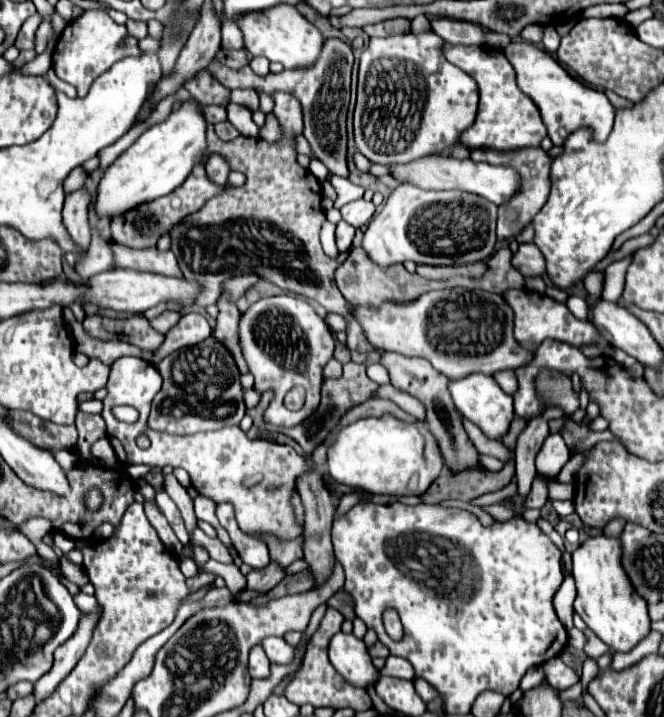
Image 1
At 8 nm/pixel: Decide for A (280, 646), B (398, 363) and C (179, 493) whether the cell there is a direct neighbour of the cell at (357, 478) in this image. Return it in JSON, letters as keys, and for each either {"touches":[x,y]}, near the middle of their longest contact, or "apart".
{"A":"apart","B":{"touches":[436,442]},"C":"apart"}

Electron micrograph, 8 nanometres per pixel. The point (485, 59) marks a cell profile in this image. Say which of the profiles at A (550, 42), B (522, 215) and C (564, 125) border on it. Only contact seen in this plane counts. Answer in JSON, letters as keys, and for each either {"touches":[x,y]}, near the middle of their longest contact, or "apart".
{"A":"apart","B":{"touches":[504,150]},"C":{"touches":[524,92]}}

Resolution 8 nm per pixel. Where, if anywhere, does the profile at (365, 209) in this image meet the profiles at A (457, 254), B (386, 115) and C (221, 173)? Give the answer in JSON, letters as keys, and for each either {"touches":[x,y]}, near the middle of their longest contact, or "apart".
{"A":{"touches":[372,216]},"B":"apart","C":"apart"}

